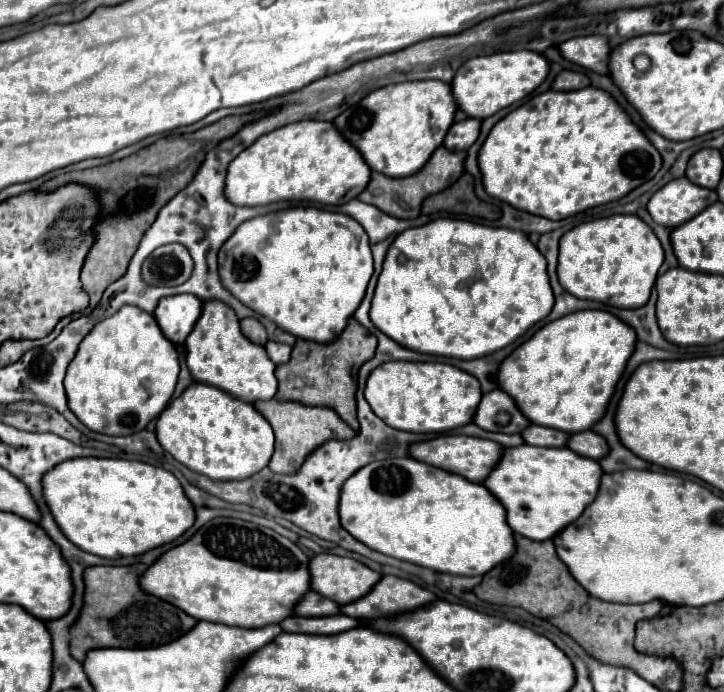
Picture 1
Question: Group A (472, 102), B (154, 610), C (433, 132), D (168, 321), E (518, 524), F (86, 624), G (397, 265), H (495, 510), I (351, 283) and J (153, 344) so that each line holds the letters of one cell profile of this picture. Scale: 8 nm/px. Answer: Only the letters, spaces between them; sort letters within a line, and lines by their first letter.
A
B F
C
D
E
G
H
I
J

